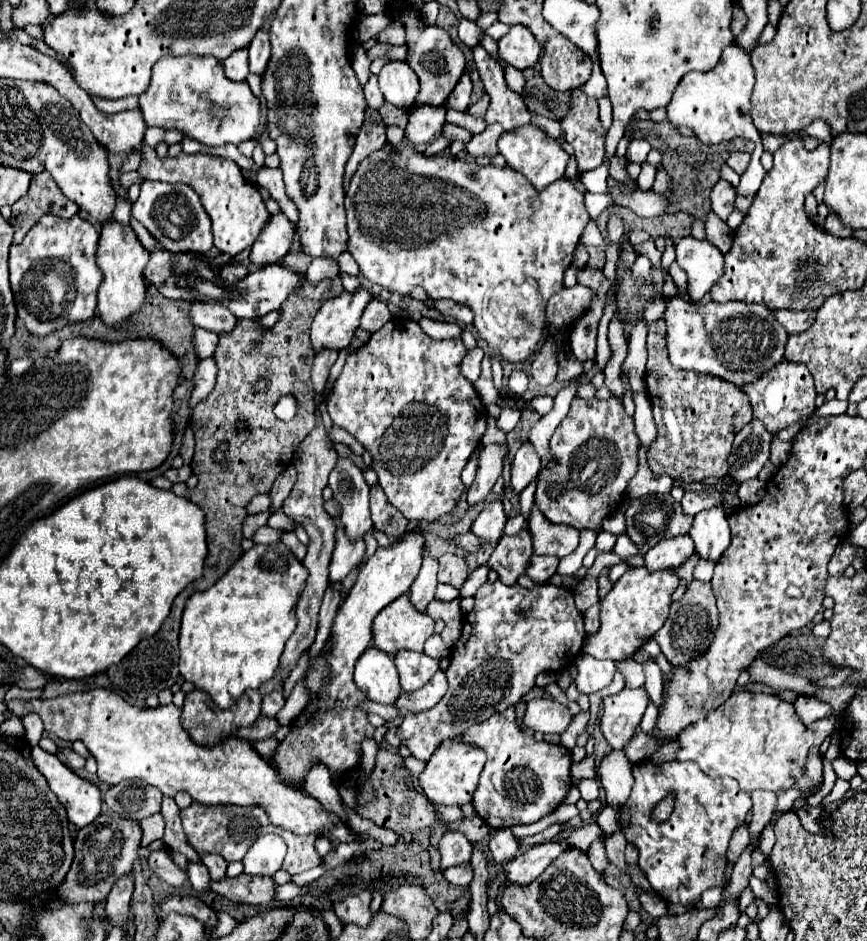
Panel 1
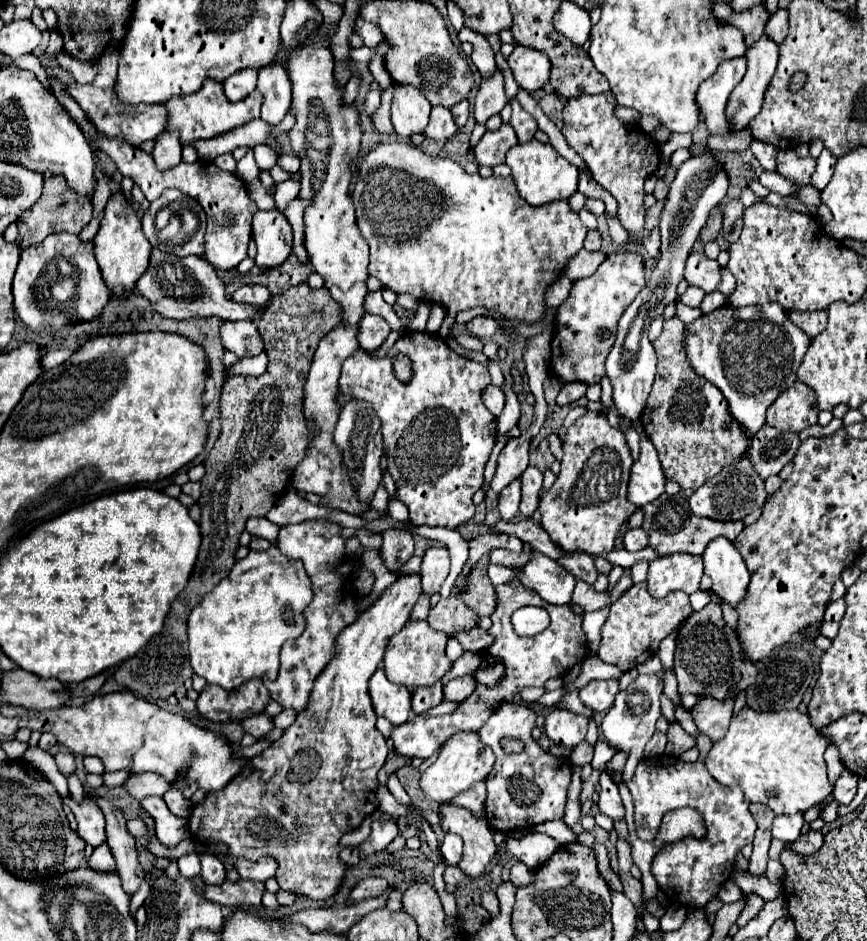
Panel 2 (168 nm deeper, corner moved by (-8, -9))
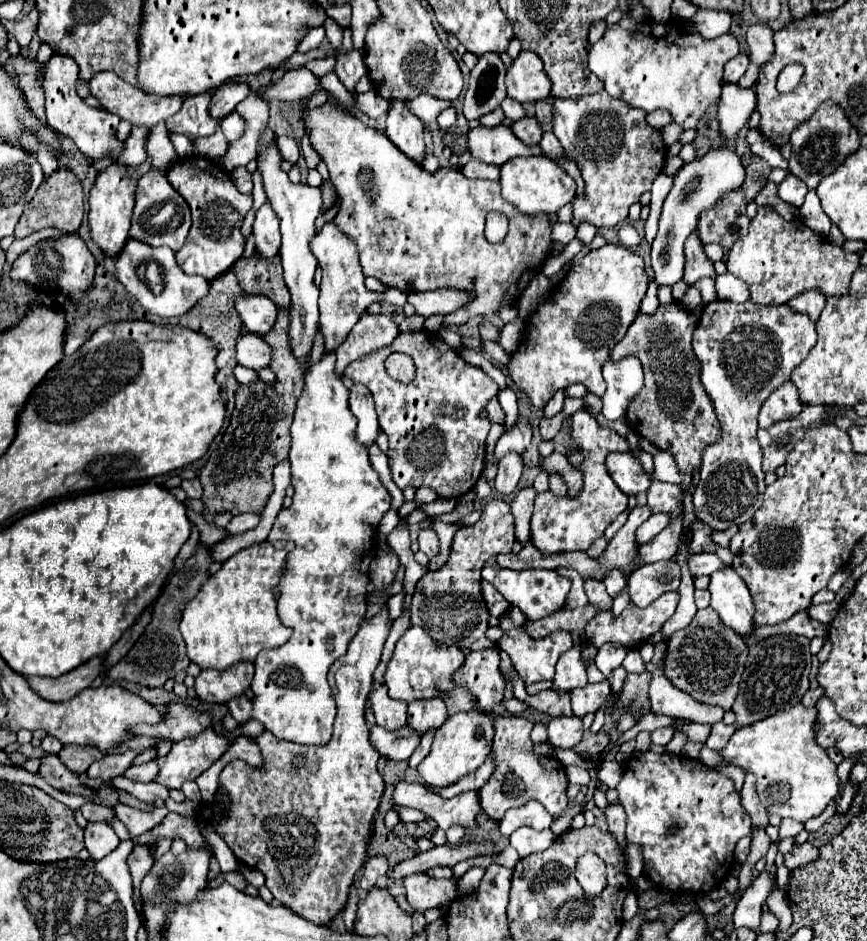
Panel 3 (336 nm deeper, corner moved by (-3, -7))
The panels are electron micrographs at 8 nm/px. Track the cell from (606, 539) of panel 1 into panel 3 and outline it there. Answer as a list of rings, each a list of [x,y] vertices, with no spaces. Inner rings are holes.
[[[662,512],[662,514],[652,514],[652,516],[638,528],[638,532],[636,532],[636,542],[638,542],[638,544],[650,542],[656,534],[660,534],[660,532],[668,526],[670,518],[672,518],[672,514],[666,514],[666,512]]]

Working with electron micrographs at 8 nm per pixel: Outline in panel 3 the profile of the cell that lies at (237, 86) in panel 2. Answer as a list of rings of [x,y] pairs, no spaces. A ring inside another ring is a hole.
[[[228,82],[228,84],[222,84],[212,100],[210,100],[210,106],[208,106],[208,112],[212,114],[212,118],[216,120],[222,120],[226,118],[230,112],[234,112],[236,104],[240,100],[244,100],[246,96],[250,94],[250,86],[246,84],[238,84],[238,82]]]

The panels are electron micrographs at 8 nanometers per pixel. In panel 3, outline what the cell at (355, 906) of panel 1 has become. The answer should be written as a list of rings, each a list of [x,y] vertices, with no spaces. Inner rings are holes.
[[[376,856],[376,858],[368,858],[368,862],[362,868],[362,876],[360,876],[360,888],[362,890],[370,890],[376,886],[378,878],[384,876],[388,872],[388,860],[386,856]]]

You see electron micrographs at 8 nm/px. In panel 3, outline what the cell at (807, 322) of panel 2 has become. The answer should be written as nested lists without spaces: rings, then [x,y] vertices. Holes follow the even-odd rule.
[[[806,290],[804,294],[798,294],[796,298],[792,298],[792,302],[788,302],[788,306],[792,306],[792,310],[810,314],[812,322],[816,322],[824,308],[824,294],[820,294],[818,290]]]

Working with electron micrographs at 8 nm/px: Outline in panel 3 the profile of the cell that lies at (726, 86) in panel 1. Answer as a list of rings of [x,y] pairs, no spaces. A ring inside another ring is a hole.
[[[738,54],[734,56],[726,66],[724,66],[724,80],[728,82],[736,82],[748,68],[748,56],[746,54]]]

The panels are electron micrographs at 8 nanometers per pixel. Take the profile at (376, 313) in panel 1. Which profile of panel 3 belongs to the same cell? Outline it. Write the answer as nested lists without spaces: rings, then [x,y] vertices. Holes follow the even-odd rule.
[[[364,314],[364,318],[360,318],[360,322],[352,328],[352,332],[348,334],[344,346],[340,346],[340,350],[336,350],[336,374],[342,376],[344,368],[354,362],[356,358],[370,354],[372,350],[390,346],[394,342],[394,338],[400,334],[398,324],[382,314],[370,316]]]

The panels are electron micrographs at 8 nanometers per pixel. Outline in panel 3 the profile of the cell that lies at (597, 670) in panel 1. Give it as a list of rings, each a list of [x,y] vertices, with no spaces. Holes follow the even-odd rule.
[[[606,680],[602,684],[588,684],[580,690],[574,690],[570,694],[574,714],[580,718],[584,714],[594,714],[600,708],[600,704],[606,700],[608,694],[610,694],[610,684]]]

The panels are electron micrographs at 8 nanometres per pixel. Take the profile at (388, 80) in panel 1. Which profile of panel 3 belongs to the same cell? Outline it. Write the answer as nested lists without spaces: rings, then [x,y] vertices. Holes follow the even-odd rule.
[[[392,102],[386,120],[386,136],[402,154],[406,154],[410,160],[414,160],[420,166],[426,154],[422,130],[424,130],[422,122],[414,114],[408,114],[404,102]]]

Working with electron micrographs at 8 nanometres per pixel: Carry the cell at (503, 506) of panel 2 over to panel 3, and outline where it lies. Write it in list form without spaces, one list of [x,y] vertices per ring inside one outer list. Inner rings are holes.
[[[514,452],[506,454],[498,462],[498,474],[496,474],[496,480],[494,480],[496,490],[502,496],[510,494],[516,488],[516,484],[520,480],[520,474],[522,474],[522,456],[520,454],[514,454]]]

